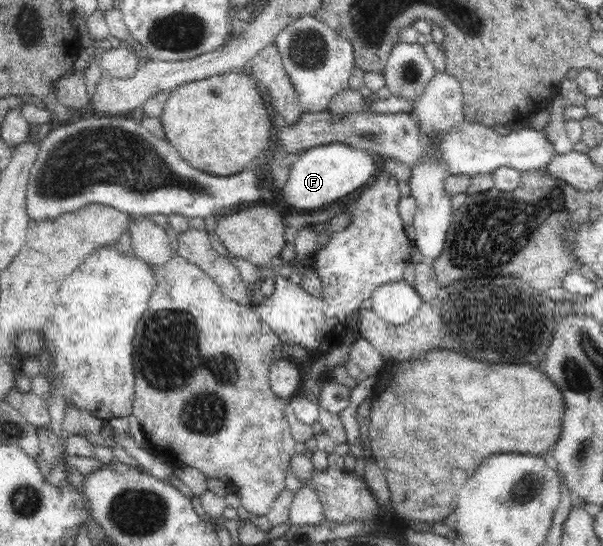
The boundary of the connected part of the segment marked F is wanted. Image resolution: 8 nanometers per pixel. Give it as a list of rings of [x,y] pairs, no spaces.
[[[340,142],[318,145],[298,154],[282,189],[283,197],[288,205],[296,209],[316,209],[332,205],[344,197],[356,196],[377,174],[376,163],[370,151]]]

